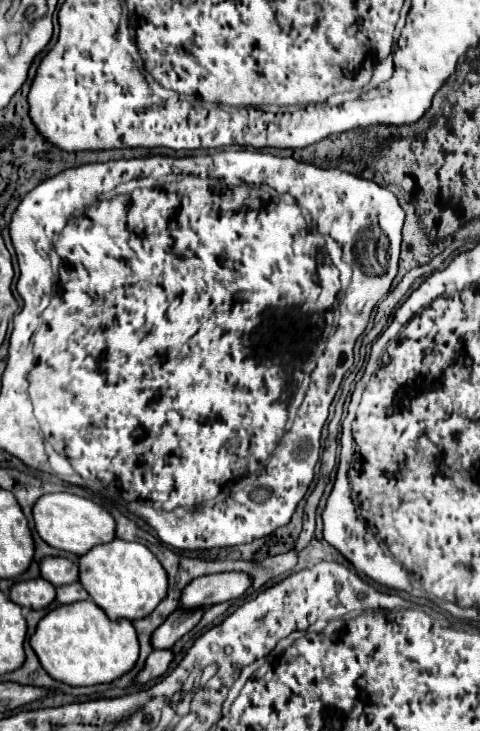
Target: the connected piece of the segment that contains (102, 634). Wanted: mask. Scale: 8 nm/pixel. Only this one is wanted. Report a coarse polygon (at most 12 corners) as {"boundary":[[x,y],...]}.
{"boundary":[[60,604],[30,646],[54,680],[104,684],[138,660],[130,620]]}

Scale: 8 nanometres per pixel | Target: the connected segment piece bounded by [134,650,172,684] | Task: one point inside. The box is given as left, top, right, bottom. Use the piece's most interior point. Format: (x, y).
(156, 664)

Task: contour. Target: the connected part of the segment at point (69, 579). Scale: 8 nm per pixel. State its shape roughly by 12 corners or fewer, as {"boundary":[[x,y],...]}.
{"boundary":[[46,556],[40,576],[54,586],[78,580],[78,566],[68,558]]}

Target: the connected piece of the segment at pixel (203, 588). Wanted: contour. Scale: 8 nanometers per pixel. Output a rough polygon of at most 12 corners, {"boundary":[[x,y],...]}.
{"boundary":[[244,572],[208,574],[184,588],[178,608],[210,608],[240,598]]}

